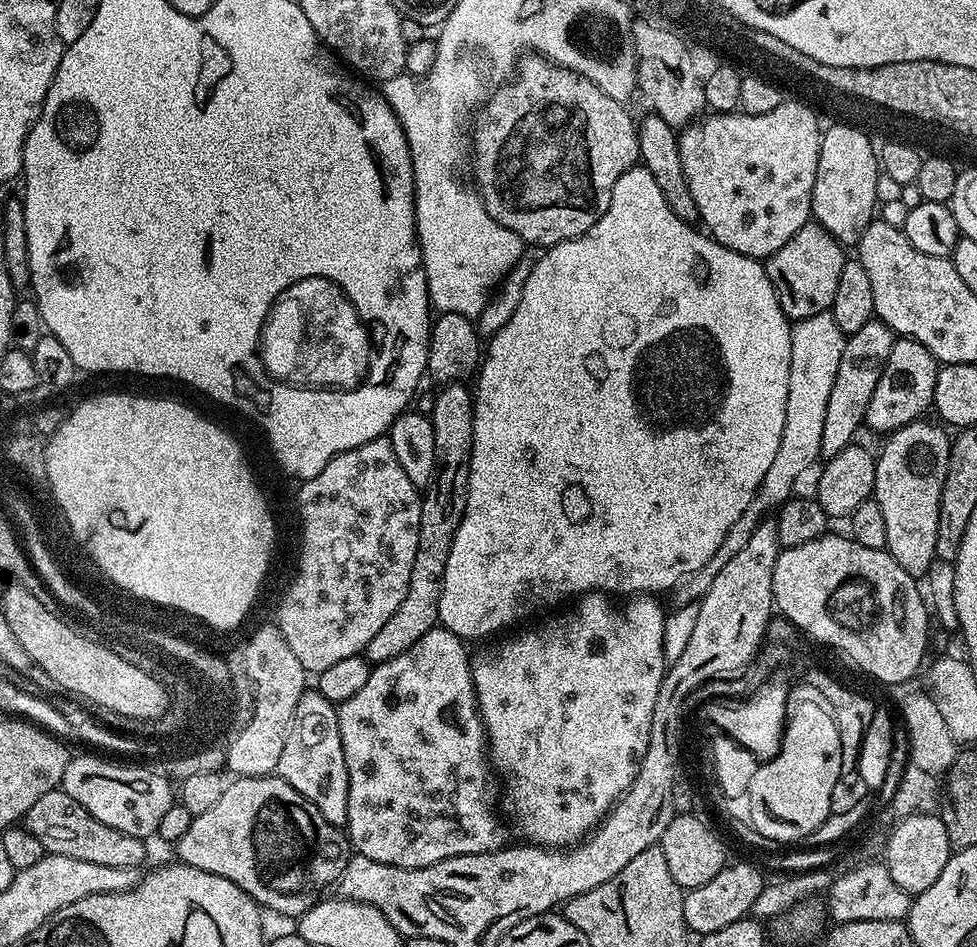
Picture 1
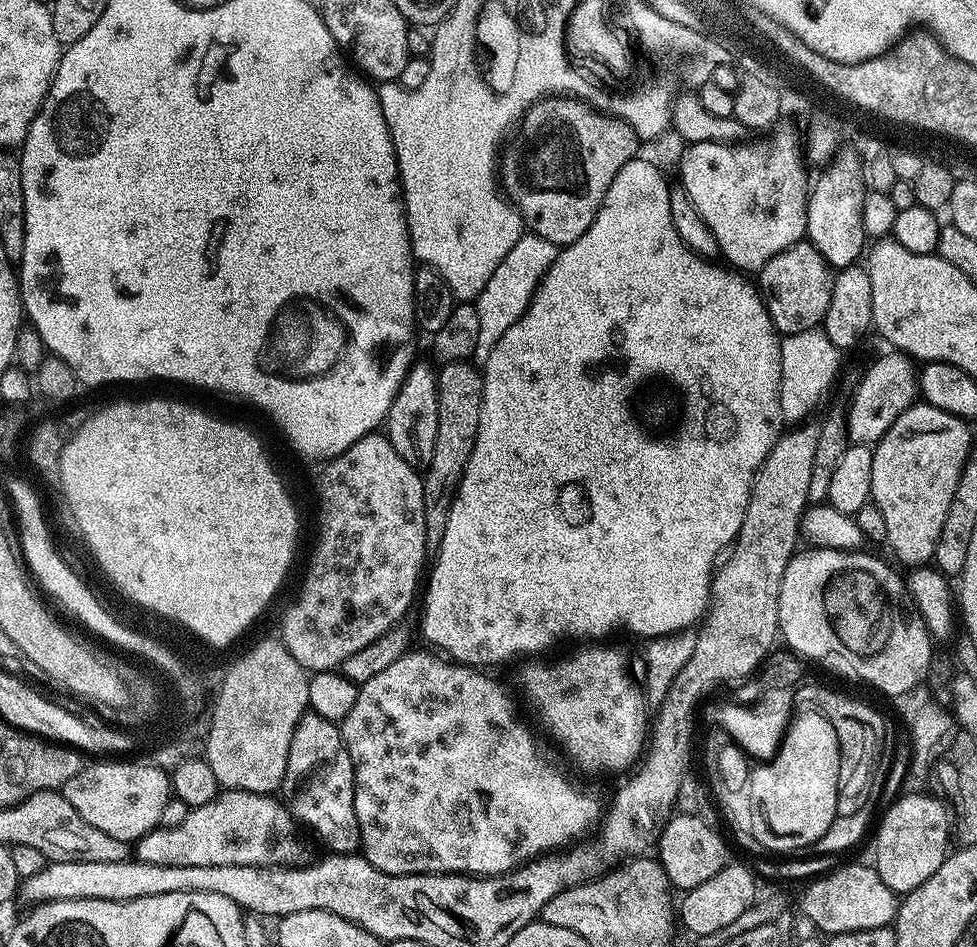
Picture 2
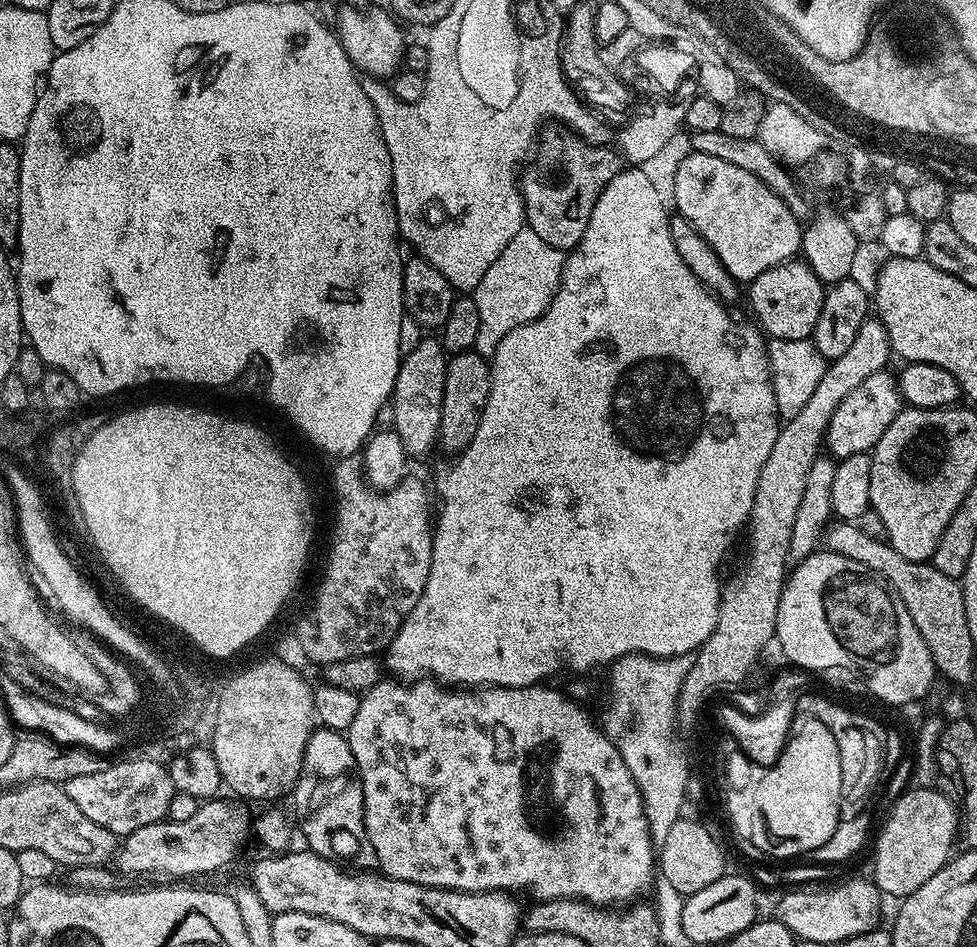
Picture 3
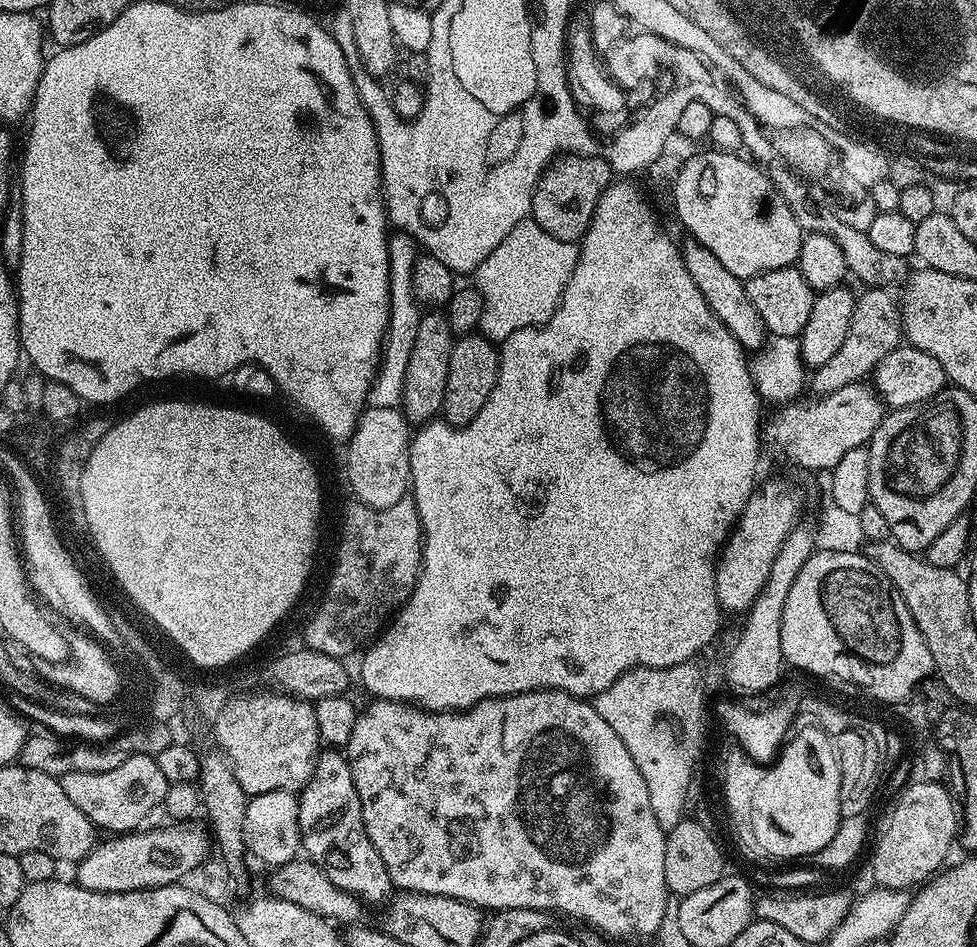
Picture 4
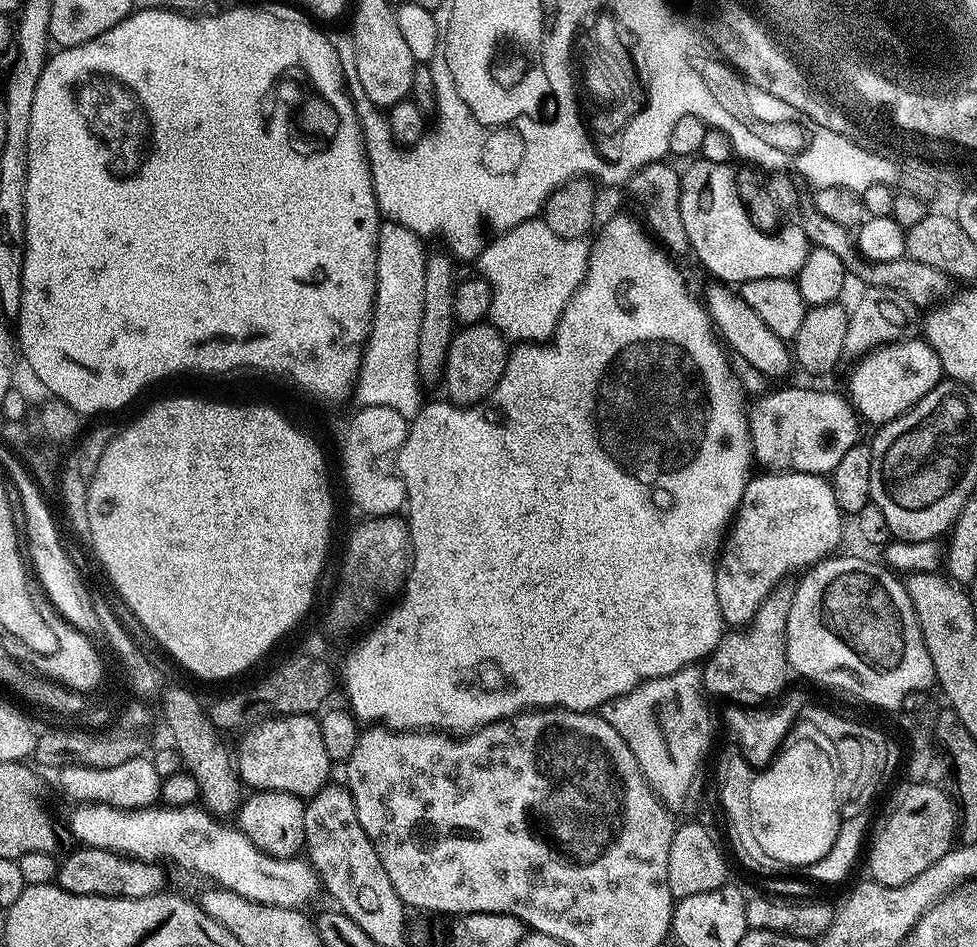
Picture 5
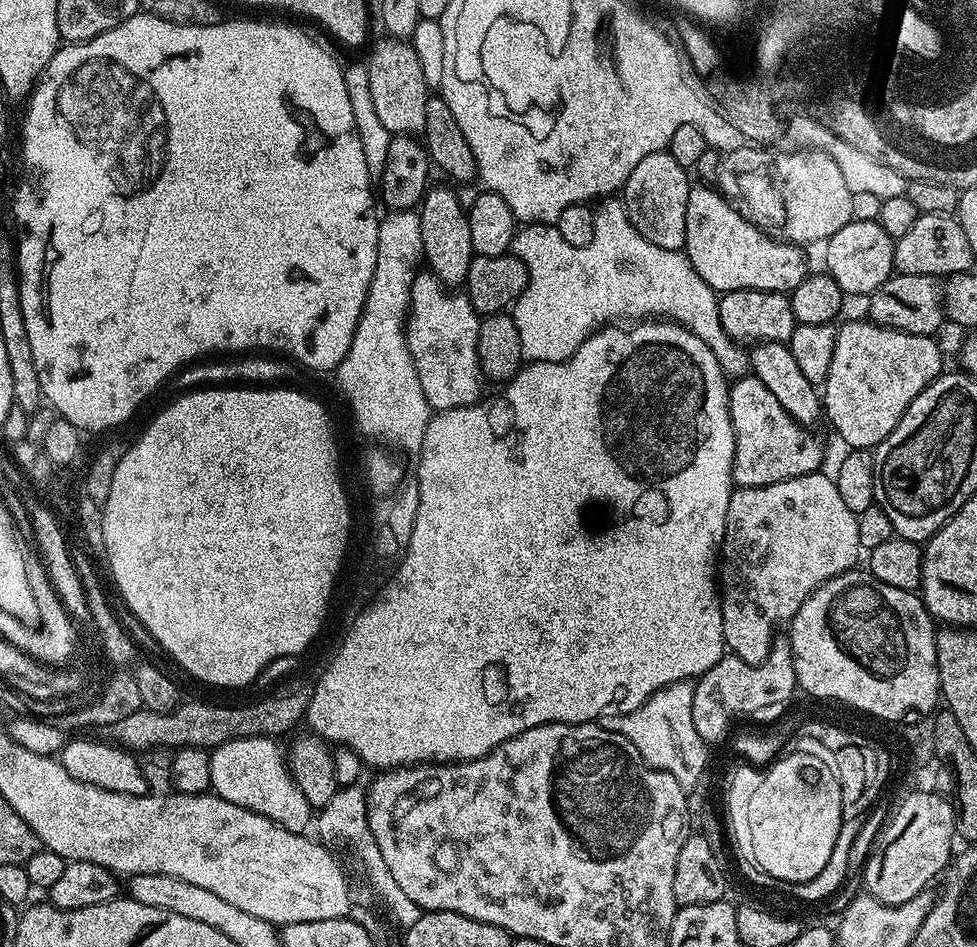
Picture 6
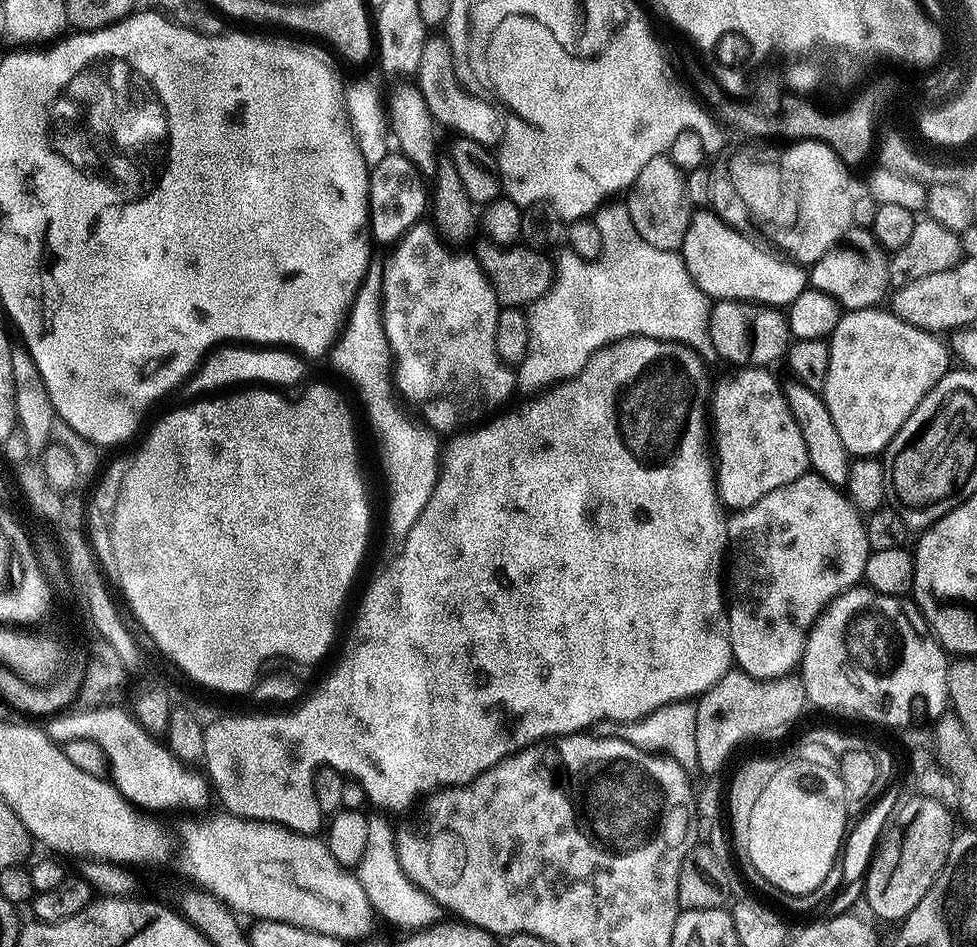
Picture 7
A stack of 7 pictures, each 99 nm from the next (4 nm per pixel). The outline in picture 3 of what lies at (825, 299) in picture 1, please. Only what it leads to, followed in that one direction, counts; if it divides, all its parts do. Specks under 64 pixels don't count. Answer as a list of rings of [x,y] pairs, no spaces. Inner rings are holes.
[[[803,259],[786,260],[758,274],[758,278],[750,281],[749,288],[752,289],[749,292],[747,289],[746,300],[748,296],[759,327],[772,340],[806,340],[815,333],[818,316],[822,314],[826,285]]]

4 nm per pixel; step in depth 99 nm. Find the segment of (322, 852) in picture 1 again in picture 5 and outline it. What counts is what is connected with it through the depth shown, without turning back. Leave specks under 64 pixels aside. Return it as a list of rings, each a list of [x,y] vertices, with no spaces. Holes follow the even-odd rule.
[[[77,847],[77,852],[59,861],[55,883],[70,894],[83,896],[113,896],[114,898],[146,898],[155,896],[164,884],[164,872],[159,863],[134,860],[101,848]]]

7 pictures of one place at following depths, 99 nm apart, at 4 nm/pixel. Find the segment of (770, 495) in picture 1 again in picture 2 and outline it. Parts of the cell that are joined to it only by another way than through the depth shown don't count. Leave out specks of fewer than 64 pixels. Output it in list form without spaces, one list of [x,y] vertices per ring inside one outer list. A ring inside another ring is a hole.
[[[820,328],[802,330],[802,334],[790,334],[780,341],[780,405],[785,421],[796,426],[824,400],[840,372],[841,349],[830,342]]]

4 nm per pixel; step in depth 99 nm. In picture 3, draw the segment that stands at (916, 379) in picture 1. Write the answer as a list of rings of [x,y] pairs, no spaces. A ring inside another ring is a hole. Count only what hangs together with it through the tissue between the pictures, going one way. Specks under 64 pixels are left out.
[[[885,370],[878,374],[870,374],[862,386],[857,386],[842,398],[842,402],[834,410],[834,418],[828,427],[826,448],[837,461],[850,458],[854,454],[871,453],[876,444],[886,434],[890,422],[902,410],[901,388],[895,375]]]

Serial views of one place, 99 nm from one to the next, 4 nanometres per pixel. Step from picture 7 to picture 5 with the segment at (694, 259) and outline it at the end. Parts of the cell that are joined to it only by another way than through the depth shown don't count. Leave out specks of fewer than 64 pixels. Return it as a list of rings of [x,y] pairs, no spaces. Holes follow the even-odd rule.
[[[703,158],[691,161],[688,169],[683,169],[680,177],[680,201],[682,202],[682,222],[686,226],[686,238],[691,255],[700,259],[700,264],[717,281],[729,286],[739,286],[754,278],[792,278],[802,270],[810,251],[810,245],[803,227],[781,227],[773,234],[754,224],[740,200],[736,189],[736,172],[728,164],[710,162]]]

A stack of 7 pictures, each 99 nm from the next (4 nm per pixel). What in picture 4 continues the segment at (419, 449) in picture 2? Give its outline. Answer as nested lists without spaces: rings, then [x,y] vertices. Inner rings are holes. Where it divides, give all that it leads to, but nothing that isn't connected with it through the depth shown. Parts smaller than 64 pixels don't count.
[[[430,310],[421,315],[416,338],[414,338],[414,348],[406,367],[400,403],[404,417],[409,423],[418,426],[435,419],[441,413],[450,368],[450,354],[453,352],[455,341],[455,335],[445,313]]]

